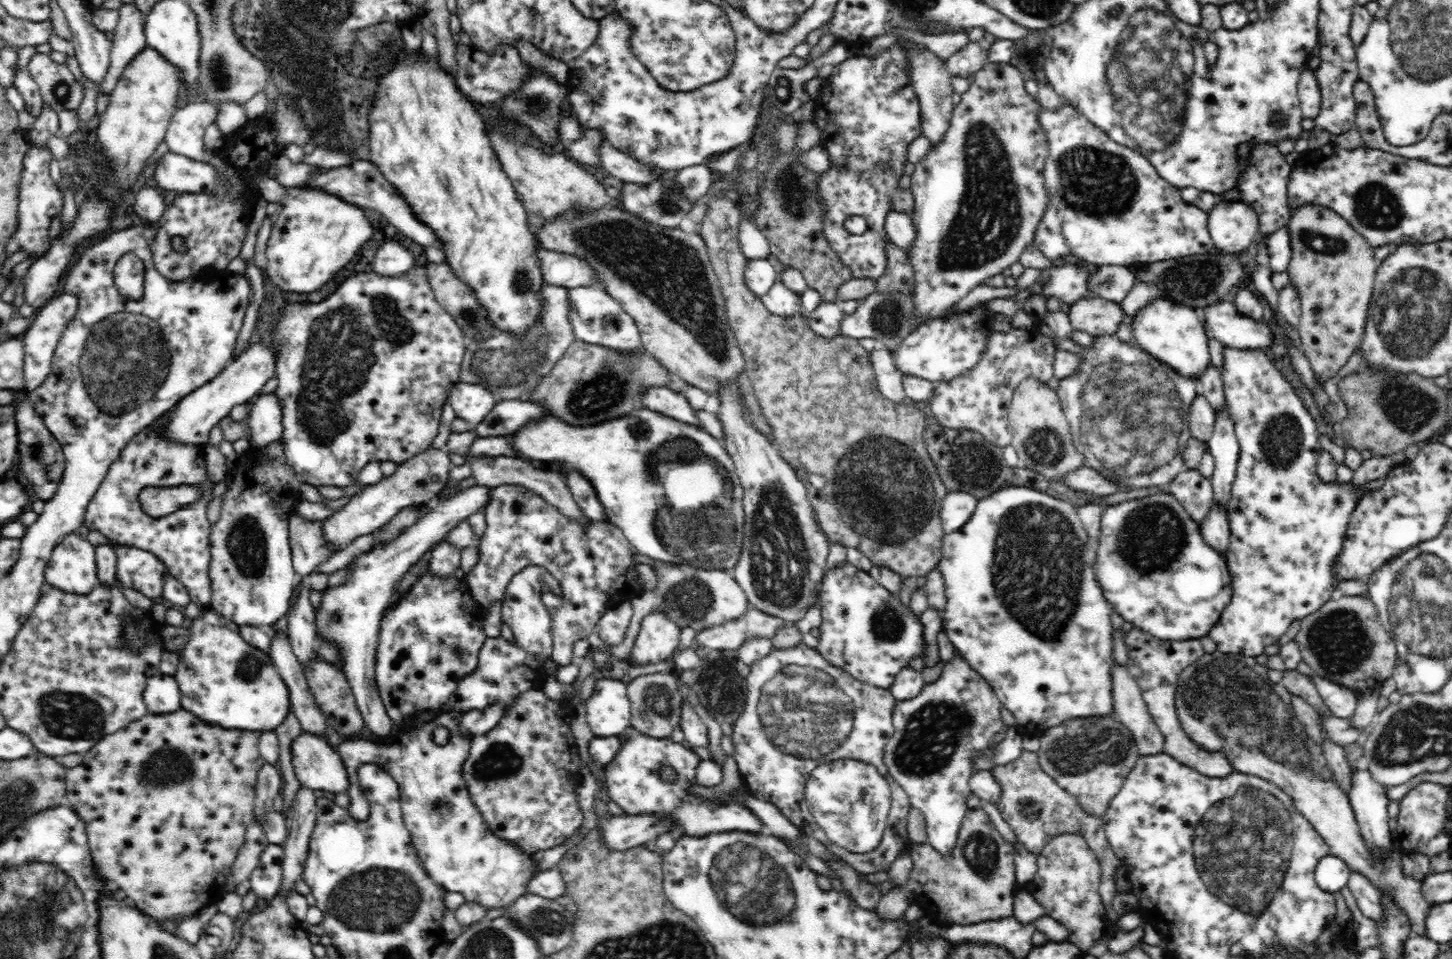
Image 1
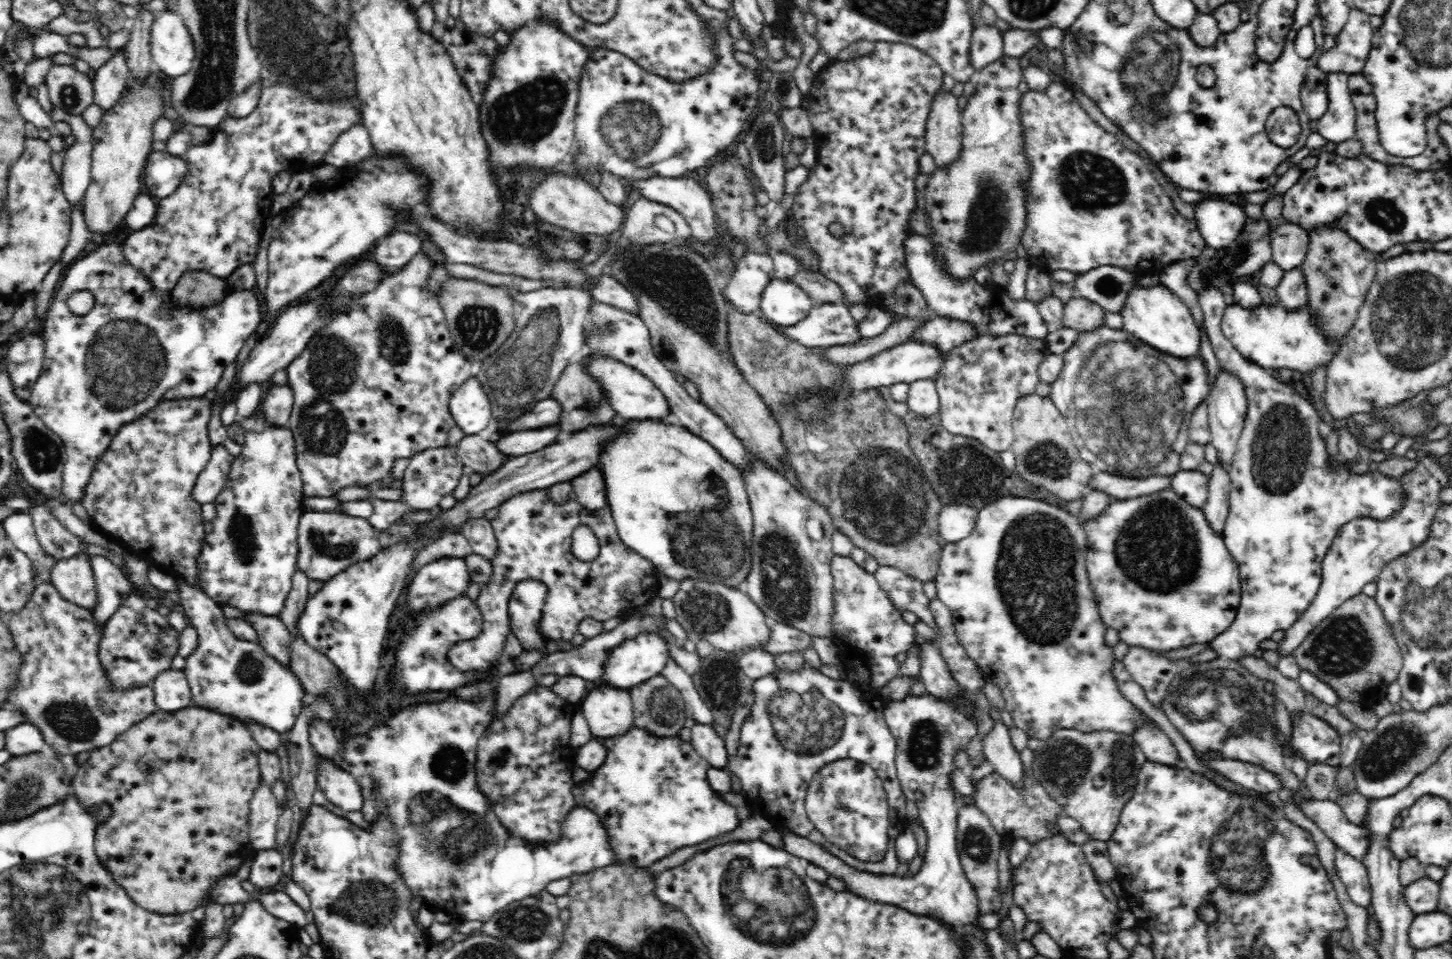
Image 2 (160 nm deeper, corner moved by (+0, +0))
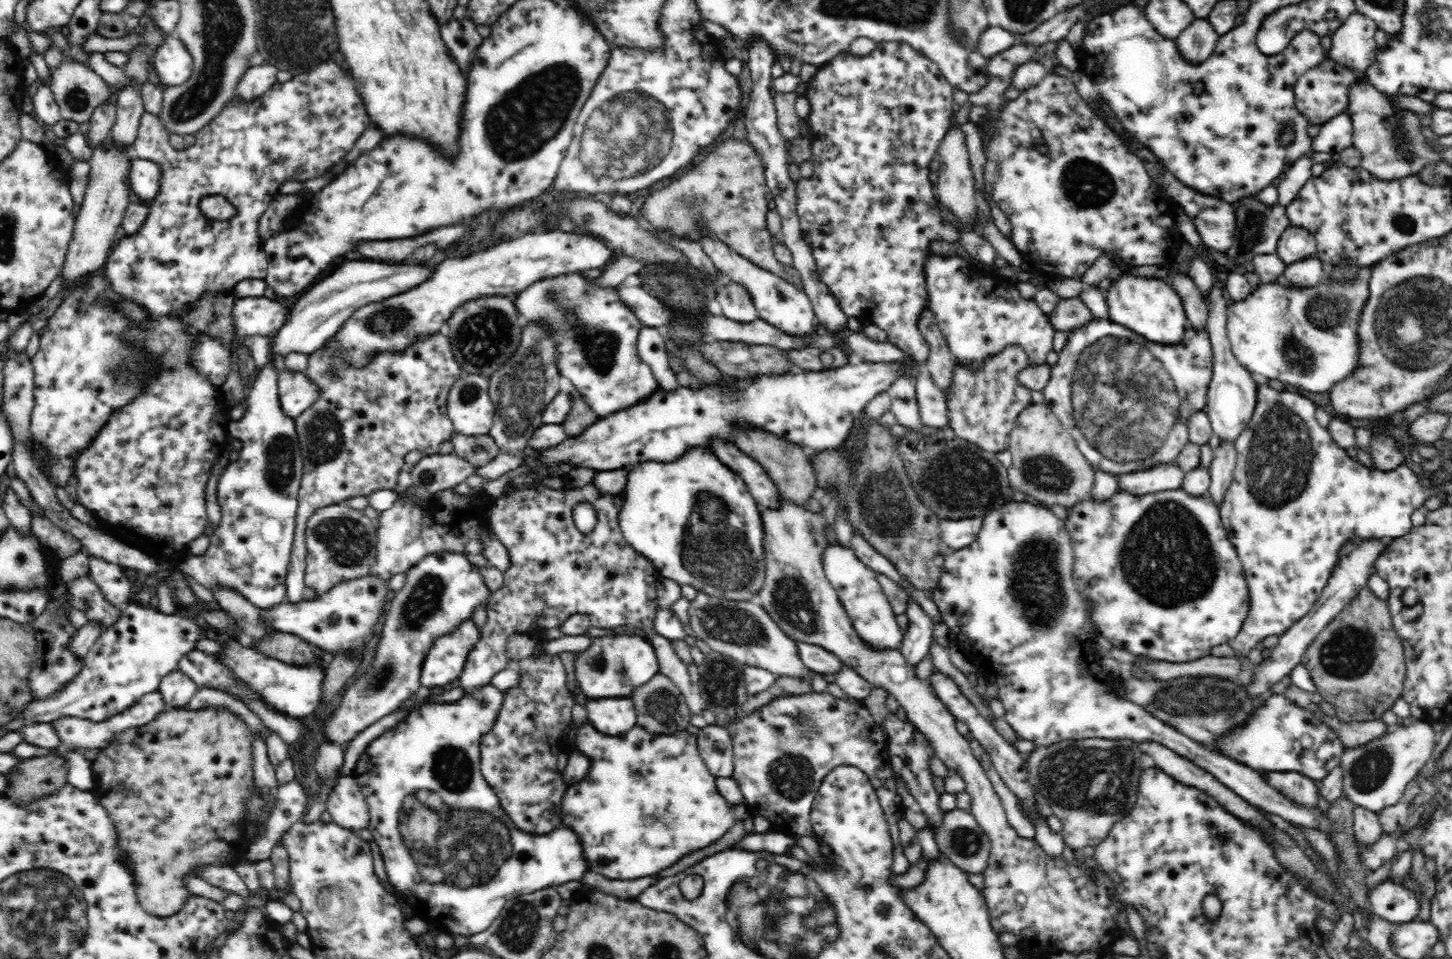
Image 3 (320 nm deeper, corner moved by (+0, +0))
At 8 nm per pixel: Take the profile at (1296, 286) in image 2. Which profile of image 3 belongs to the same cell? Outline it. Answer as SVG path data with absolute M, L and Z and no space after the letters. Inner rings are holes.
M1318 256L1287 264L1279 280L1292 287L1311 287L1321 284L1324 263Z

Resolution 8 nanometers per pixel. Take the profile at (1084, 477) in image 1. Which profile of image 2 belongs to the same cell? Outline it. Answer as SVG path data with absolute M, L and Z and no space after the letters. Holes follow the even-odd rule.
M1093 471L1093 489L1106 493L1112 500L1128 500L1146 496L1171 486L1171 476L1152 475L1144 478L1122 478L1107 472Z

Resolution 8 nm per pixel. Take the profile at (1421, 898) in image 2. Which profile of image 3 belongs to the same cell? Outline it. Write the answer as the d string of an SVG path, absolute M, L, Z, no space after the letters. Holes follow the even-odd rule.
M1388 879L1369 890L1368 898L1372 912L1397 924L1417 918L1422 896Z

